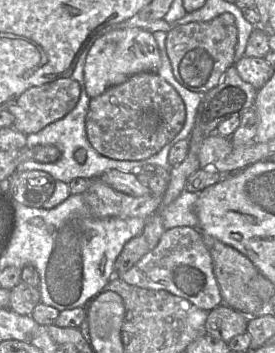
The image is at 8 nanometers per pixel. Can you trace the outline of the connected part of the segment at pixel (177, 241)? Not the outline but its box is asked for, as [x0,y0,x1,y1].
[115,227,223,311]

